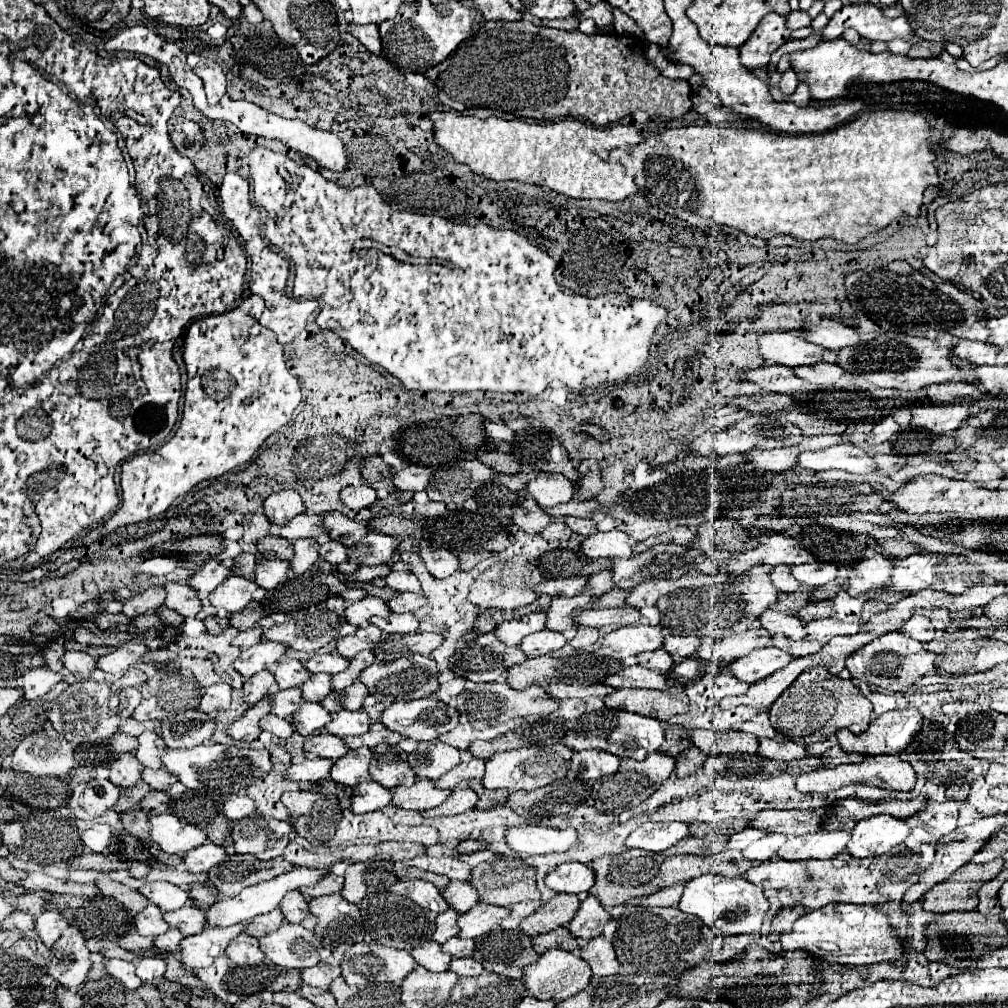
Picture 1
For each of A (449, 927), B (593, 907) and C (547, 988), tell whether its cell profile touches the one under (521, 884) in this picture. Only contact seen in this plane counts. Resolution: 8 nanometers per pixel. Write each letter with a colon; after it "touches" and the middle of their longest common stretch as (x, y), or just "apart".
A: apart
B: apart
C: apart

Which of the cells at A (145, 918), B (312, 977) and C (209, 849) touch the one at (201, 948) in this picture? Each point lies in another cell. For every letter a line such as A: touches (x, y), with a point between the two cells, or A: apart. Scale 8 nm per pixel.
A: apart
B: apart
C: apart

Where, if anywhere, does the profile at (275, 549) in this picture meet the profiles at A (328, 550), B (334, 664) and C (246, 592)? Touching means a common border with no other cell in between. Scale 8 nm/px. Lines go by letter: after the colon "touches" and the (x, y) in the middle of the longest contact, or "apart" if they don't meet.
A: apart
B: apart
C: apart

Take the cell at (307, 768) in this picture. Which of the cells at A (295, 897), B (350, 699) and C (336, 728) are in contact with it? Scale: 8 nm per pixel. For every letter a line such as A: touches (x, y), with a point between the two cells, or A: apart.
A: apart
B: apart
C: apart

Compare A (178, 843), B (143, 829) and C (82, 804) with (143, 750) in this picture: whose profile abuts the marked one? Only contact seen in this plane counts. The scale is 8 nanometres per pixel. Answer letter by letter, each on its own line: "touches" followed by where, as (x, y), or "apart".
A: apart
B: apart
C: apart

